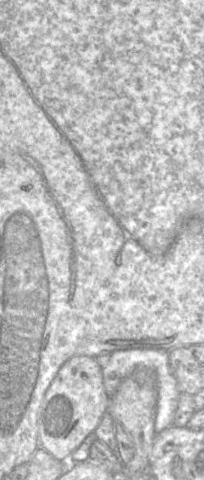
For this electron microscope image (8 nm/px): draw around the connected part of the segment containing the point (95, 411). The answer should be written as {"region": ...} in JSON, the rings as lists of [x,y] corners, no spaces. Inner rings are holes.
{"region":[[[87,355],[71,357],[61,366],[44,396],[38,418],[40,448],[60,461],[67,459],[94,433],[110,402],[111,397],[104,387],[102,367],[96,360]]]}

